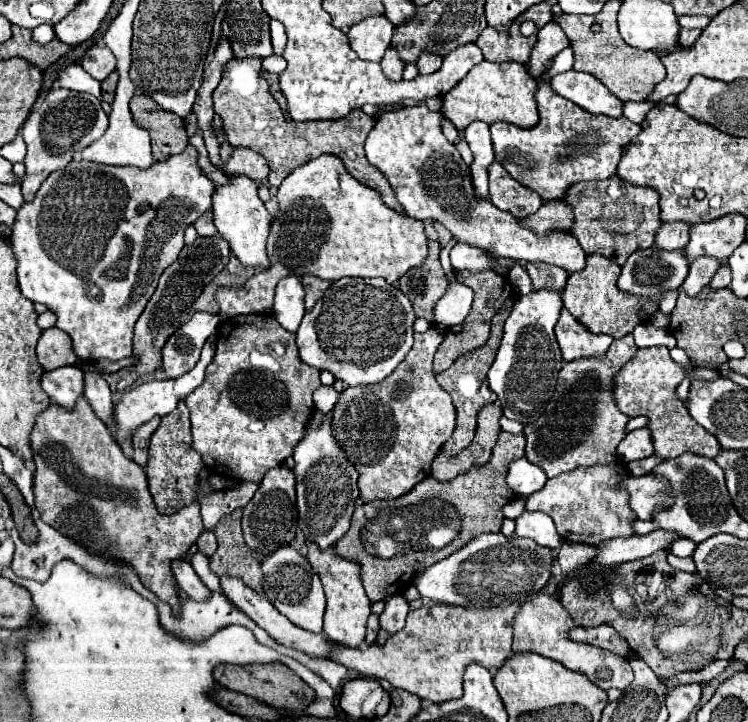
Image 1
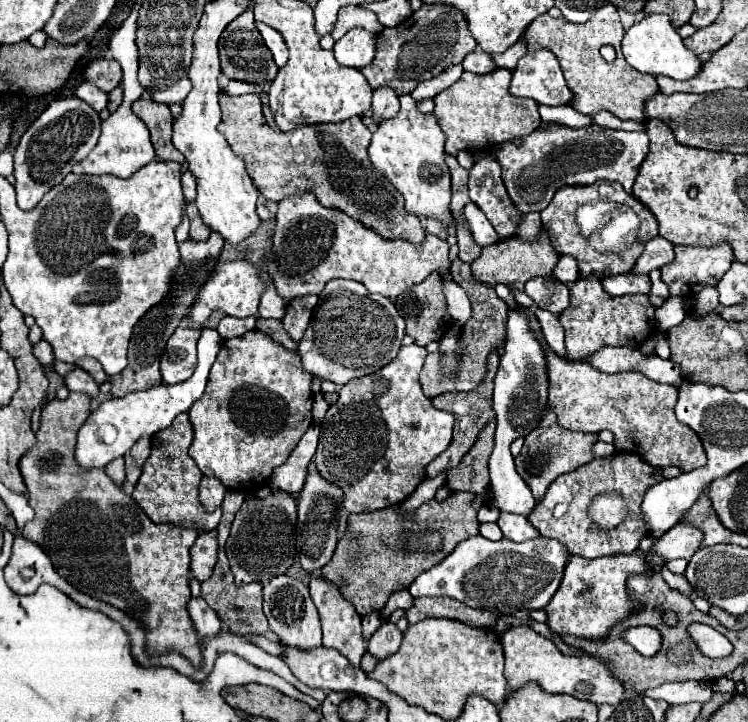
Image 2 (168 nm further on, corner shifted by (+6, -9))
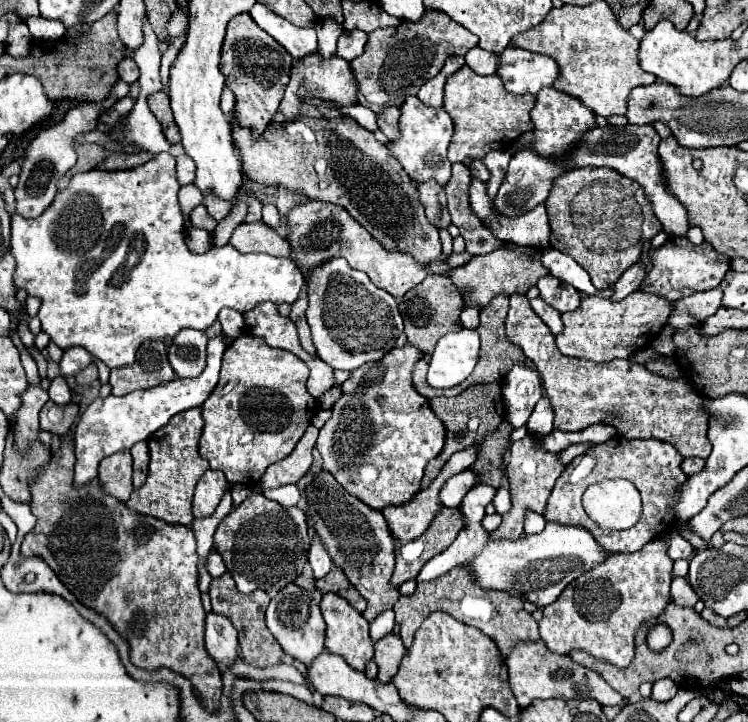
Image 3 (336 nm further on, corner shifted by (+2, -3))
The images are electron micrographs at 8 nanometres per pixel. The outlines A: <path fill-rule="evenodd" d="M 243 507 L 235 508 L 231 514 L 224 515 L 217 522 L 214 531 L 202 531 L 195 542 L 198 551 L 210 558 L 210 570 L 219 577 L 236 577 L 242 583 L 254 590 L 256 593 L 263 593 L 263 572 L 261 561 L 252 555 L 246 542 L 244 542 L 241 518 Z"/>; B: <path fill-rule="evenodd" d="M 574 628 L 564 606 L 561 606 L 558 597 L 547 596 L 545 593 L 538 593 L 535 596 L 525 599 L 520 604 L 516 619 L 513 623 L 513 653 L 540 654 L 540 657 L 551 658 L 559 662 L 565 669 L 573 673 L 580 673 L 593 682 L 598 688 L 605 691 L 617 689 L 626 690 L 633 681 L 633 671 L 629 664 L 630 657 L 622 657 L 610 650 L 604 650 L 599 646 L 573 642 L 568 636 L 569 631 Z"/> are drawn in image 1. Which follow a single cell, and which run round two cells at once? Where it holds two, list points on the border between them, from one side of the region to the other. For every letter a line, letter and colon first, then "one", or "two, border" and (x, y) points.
A: two, border (214, 531), (217, 547), (215, 552), (209, 557)
B: one

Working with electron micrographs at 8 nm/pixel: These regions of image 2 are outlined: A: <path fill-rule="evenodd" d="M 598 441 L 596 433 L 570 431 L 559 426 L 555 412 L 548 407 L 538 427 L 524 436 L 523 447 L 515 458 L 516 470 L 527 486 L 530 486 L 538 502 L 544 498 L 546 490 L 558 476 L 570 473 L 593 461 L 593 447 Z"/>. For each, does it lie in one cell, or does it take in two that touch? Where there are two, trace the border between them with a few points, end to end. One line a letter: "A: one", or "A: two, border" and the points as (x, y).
A: one

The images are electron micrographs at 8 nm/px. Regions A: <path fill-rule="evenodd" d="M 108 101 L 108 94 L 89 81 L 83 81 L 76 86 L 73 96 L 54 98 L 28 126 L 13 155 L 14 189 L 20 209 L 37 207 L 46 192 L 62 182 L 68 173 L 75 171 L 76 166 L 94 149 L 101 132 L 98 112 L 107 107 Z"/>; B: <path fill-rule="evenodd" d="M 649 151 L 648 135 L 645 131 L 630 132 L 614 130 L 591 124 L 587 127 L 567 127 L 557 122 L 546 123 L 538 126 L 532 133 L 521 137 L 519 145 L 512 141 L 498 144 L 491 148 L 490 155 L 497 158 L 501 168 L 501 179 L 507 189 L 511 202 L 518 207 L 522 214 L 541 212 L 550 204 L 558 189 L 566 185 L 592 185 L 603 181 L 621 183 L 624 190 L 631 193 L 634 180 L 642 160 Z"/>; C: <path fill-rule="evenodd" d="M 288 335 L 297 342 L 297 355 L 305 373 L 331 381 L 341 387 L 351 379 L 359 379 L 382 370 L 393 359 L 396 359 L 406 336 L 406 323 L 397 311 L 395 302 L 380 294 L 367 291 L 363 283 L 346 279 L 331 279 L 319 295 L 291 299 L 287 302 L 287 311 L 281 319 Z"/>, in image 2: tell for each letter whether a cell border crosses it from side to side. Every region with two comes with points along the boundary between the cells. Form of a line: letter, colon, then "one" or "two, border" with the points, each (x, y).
A: two, border (73, 96), (81, 98), (97, 112)
B: one
C: two, border (319, 296), (311, 310), (311, 315), (302, 336), (296, 341)

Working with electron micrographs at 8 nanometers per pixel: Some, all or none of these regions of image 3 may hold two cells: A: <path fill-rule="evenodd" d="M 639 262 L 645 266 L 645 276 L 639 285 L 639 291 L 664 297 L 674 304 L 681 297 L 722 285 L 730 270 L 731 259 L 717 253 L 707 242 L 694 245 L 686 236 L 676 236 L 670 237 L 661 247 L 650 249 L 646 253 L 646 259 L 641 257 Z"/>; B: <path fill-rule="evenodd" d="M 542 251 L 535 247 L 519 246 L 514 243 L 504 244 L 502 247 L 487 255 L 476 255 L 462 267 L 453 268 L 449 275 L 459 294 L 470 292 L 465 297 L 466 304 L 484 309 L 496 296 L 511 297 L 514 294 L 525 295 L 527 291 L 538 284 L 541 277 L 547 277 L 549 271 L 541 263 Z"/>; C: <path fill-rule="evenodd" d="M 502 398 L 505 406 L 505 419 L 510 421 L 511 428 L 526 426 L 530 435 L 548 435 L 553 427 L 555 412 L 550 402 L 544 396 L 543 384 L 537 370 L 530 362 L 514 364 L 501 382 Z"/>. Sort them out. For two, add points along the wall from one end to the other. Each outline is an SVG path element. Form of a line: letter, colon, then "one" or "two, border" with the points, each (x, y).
A: one
B: one
C: two, border (543, 394), (534, 405), (525, 425)

